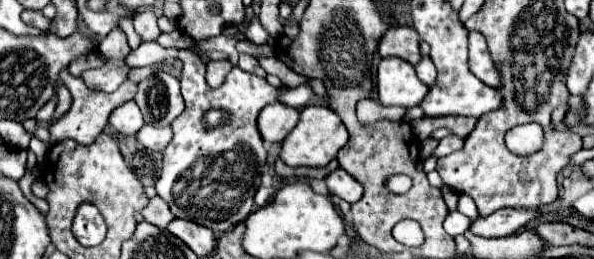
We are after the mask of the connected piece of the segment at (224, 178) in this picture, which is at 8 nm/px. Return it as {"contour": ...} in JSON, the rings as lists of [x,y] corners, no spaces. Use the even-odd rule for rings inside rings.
{"contour":[[[176,50],[176,58],[184,62],[180,84],[186,110],[172,124],[174,138],[162,152],[162,170],[154,188],[176,218],[192,220],[214,232],[226,232],[254,210],[260,168],[266,162],[266,148],[256,130],[256,116],[266,104],[276,102],[278,88],[236,66],[228,72],[228,80],[222,86],[210,88],[204,84],[206,64],[198,54]],[[210,108],[228,112],[228,128],[210,130],[204,126],[202,118]]]}

